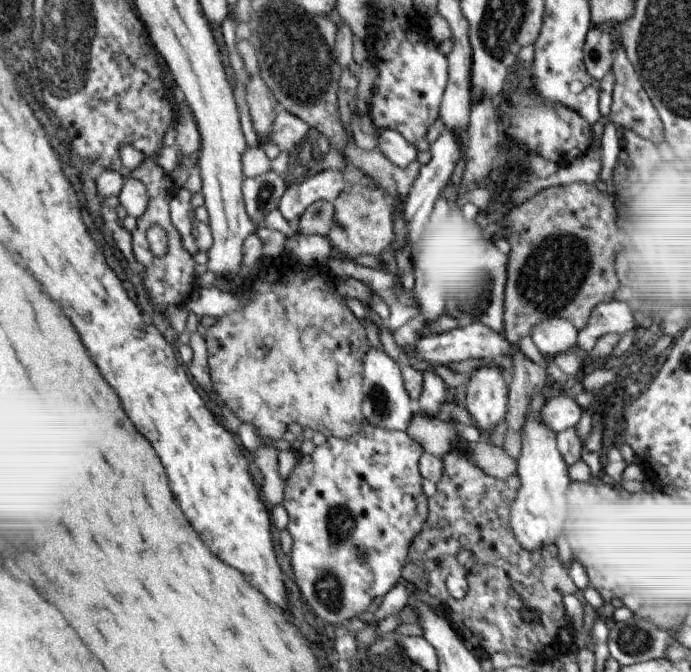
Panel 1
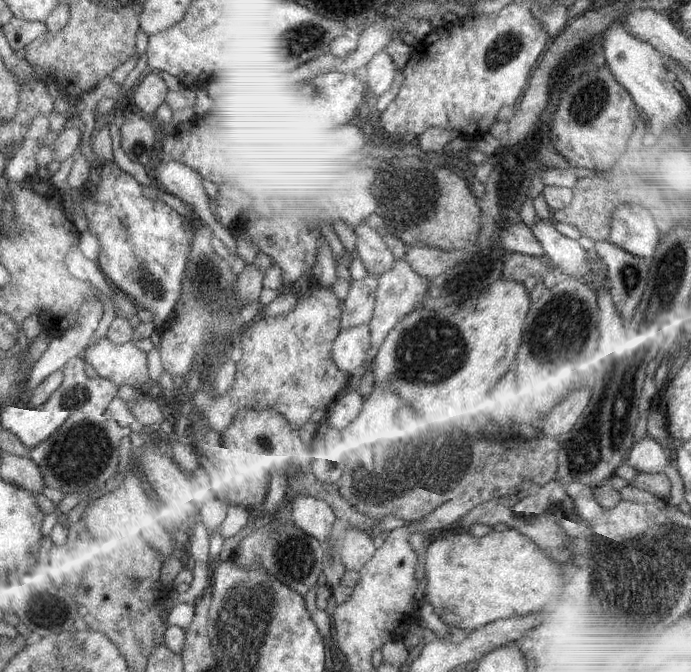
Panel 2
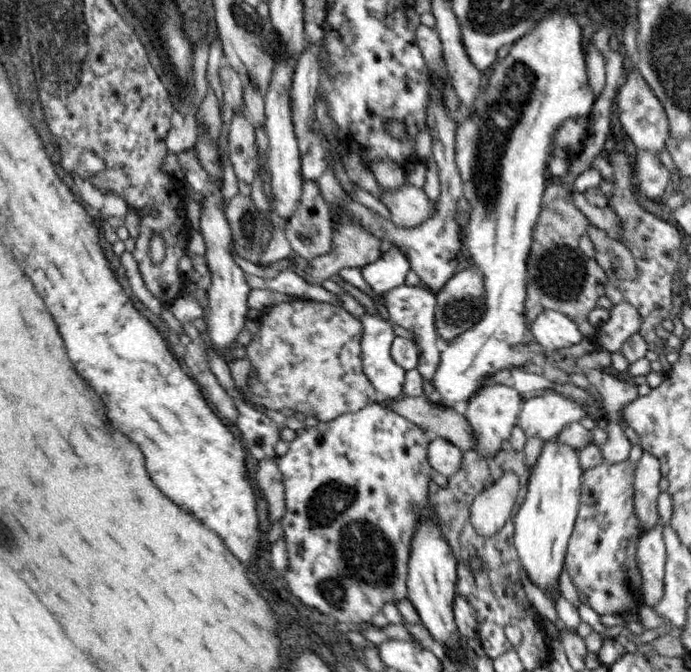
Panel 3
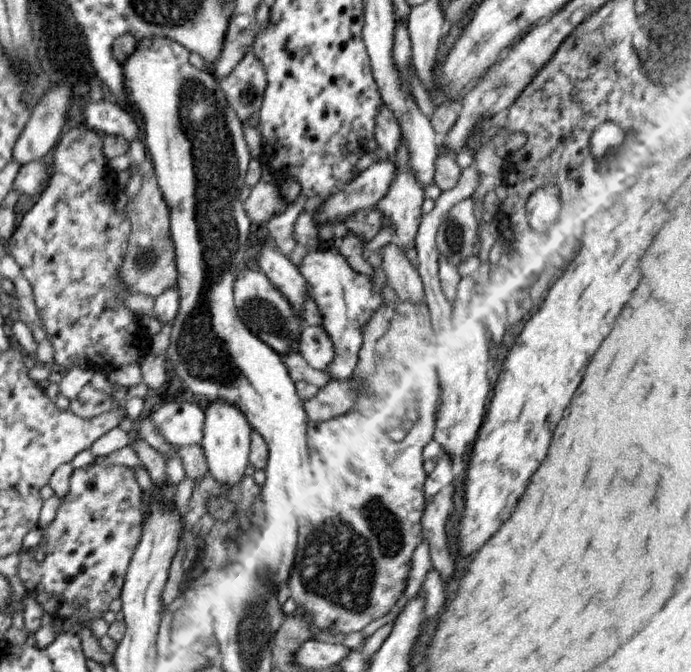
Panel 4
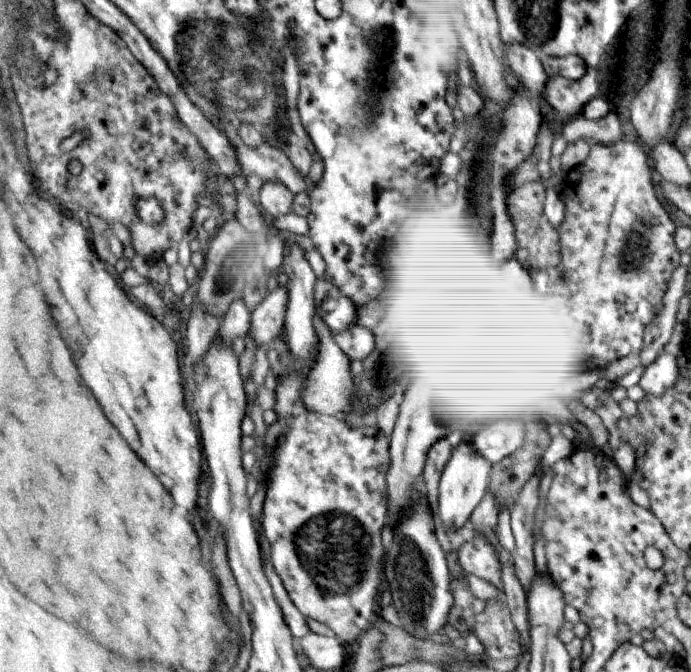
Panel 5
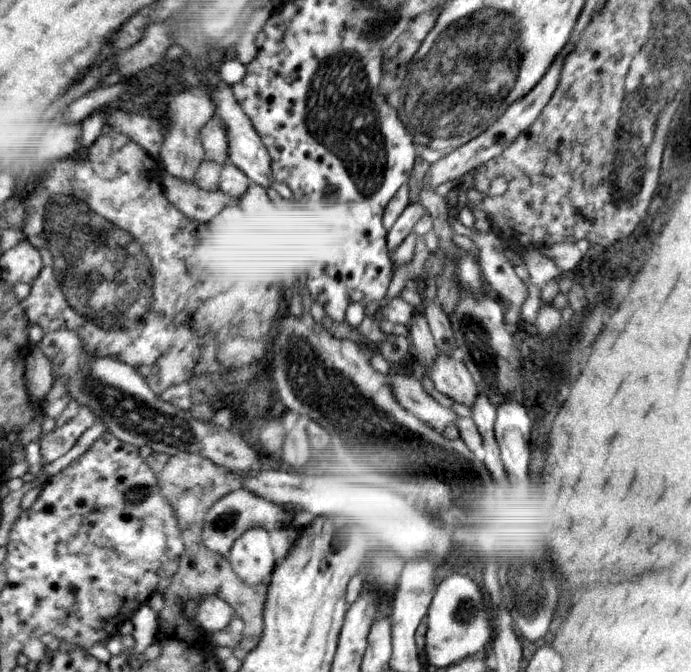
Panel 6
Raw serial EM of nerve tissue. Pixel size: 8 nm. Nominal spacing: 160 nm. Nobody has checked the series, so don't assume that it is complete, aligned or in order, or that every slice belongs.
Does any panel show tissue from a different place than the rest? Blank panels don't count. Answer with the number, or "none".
2

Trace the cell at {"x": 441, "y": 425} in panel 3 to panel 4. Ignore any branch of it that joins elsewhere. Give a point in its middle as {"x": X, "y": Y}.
{"x": 338, "y": 395}

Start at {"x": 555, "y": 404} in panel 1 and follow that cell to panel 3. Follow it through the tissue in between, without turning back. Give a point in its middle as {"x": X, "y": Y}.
{"x": 545, "y": 416}

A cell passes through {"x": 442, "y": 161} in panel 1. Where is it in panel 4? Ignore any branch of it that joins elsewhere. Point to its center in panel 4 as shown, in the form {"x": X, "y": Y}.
{"x": 343, "y": 298}

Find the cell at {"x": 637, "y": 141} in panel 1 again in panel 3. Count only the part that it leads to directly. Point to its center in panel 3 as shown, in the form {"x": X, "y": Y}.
{"x": 652, "y": 179}

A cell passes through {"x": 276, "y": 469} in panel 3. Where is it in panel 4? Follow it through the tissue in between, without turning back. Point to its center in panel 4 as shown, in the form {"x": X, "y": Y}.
{"x": 435, "y": 508}

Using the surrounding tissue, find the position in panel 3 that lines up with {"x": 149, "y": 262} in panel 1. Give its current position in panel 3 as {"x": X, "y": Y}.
{"x": 149, "y": 270}

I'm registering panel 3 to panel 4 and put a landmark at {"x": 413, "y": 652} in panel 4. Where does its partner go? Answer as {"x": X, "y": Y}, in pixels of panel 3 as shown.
{"x": 266, "y": 630}

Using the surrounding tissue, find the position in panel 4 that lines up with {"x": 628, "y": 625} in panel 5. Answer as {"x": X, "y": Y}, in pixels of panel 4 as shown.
{"x": 68, "y": 618}

